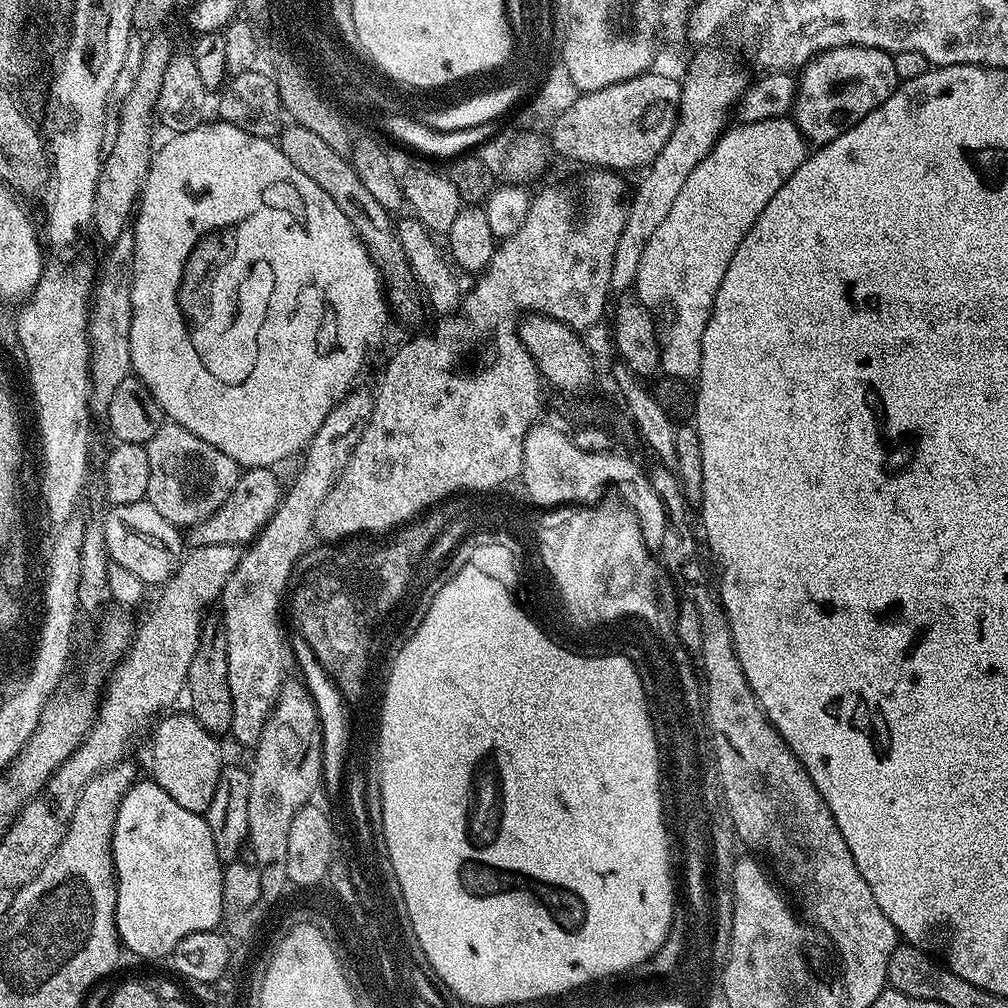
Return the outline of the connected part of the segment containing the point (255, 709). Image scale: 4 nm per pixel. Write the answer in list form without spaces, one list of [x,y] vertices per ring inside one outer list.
[[[359,388],[343,396],[330,414],[326,414],[326,422],[318,426],[318,434],[314,434],[302,453],[304,465],[300,473],[293,478],[289,488],[287,485],[270,522],[247,545],[218,601],[219,607],[224,607],[222,621],[226,649],[229,650],[229,686],[230,698],[233,699],[230,736],[244,748],[251,749],[258,742],[286,679],[284,636],[280,633],[280,599],[284,591],[285,596],[289,591],[288,579],[292,576],[292,567],[303,554],[308,539],[314,536],[316,514],[326,494],[342,474],[346,462],[350,462],[350,454],[354,454],[354,446],[358,446],[372,417],[373,393]]]

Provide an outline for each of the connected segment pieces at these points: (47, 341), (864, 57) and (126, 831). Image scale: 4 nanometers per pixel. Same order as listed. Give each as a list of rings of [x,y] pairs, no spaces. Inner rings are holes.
[[[76,264],[73,268],[52,268],[52,266],[45,267],[44,277],[38,282],[38,286],[32,291],[32,297],[26,302],[21,310],[24,315],[21,316],[20,328],[24,339],[24,346],[28,349],[28,357],[32,364],[32,379],[33,384],[36,385],[37,399],[40,403],[40,417],[44,428],[44,445],[48,453],[48,479],[44,480],[44,488],[47,492],[49,508],[51,509],[51,517],[55,520],[67,517],[73,519],[76,503],[80,500],[80,495],[84,492],[84,483],[88,480],[88,443],[92,440],[92,423],[94,417],[88,408],[88,393],[90,391],[90,361],[92,358],[92,345],[88,335],[88,326],[90,323],[90,301],[94,295],[94,268],[88,264]]]
[[[851,44],[820,52],[804,65],[798,76],[796,102],[790,116],[809,145],[830,143],[862,122],[866,114],[884,107],[898,86],[892,58],[891,52]]]
[[[151,778],[137,779],[129,788],[128,793],[122,798],[118,806],[118,818],[114,822],[114,834],[112,835],[112,861],[116,871],[116,929],[120,935],[120,943],[128,948],[136,956],[145,956],[148,960],[156,960],[159,956],[171,957],[174,946],[186,938],[186,934],[198,934],[202,930],[216,930],[221,927],[224,911],[222,910],[222,894],[224,893],[224,869],[225,865],[218,858],[218,850],[214,850],[214,834],[210,834],[210,826],[207,819],[201,813],[185,810],[178,806],[162,786],[158,786]]]

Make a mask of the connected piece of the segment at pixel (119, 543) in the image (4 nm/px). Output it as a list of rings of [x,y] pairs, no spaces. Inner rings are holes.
[[[147,499],[129,504],[118,504],[107,509],[109,512],[102,516],[104,529],[106,530],[106,546],[111,563],[122,566],[130,570],[137,578],[142,578],[145,586],[163,586],[167,584],[170,577],[176,575],[176,567],[186,552],[186,540],[182,535],[181,529],[177,525],[170,523],[154,506],[149,504]]]

